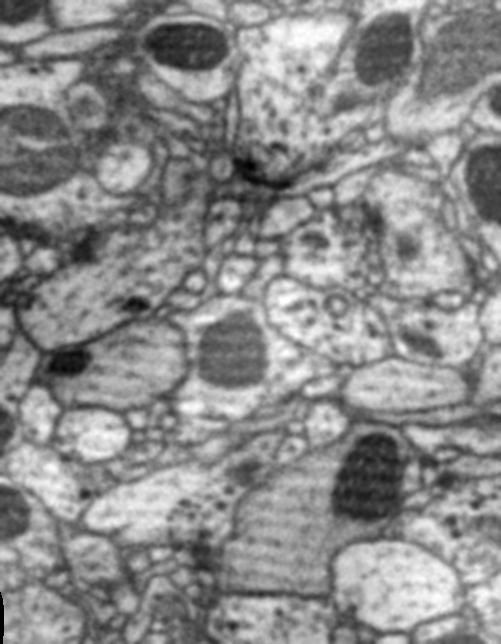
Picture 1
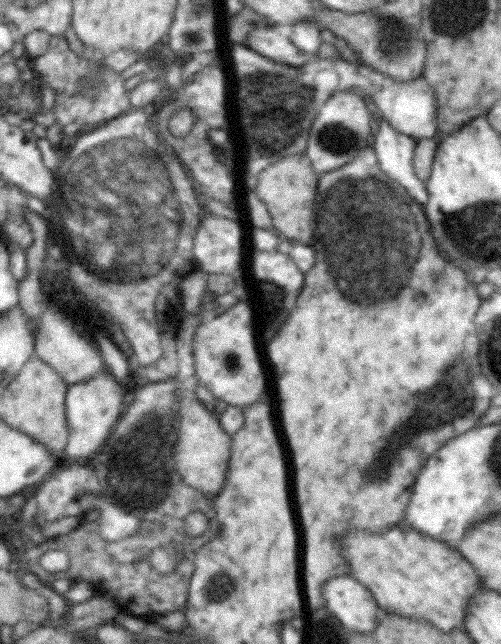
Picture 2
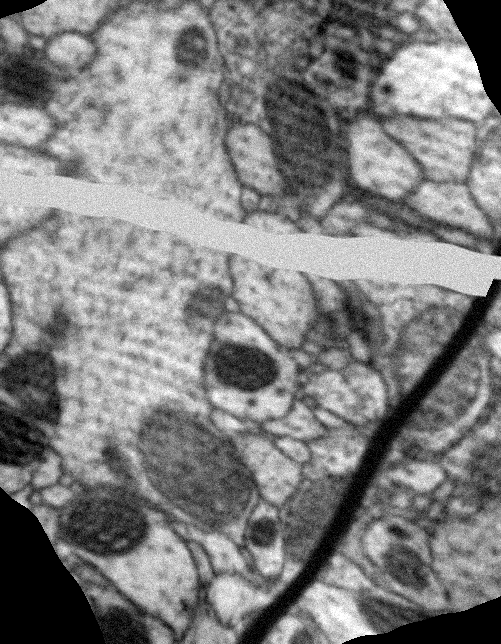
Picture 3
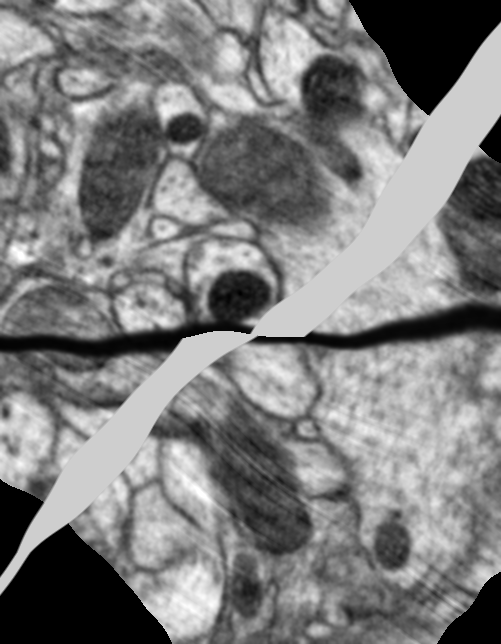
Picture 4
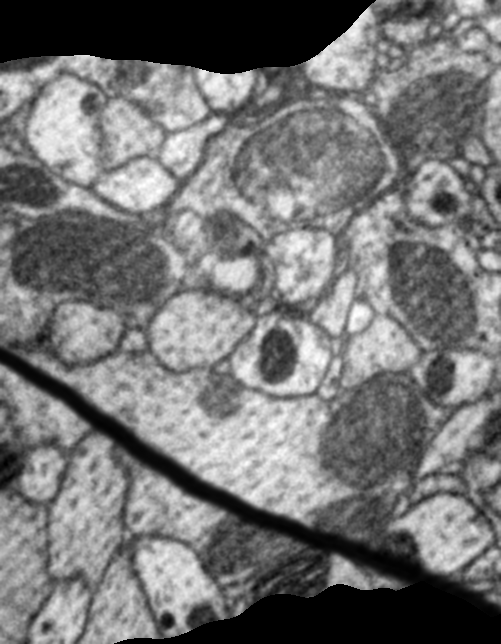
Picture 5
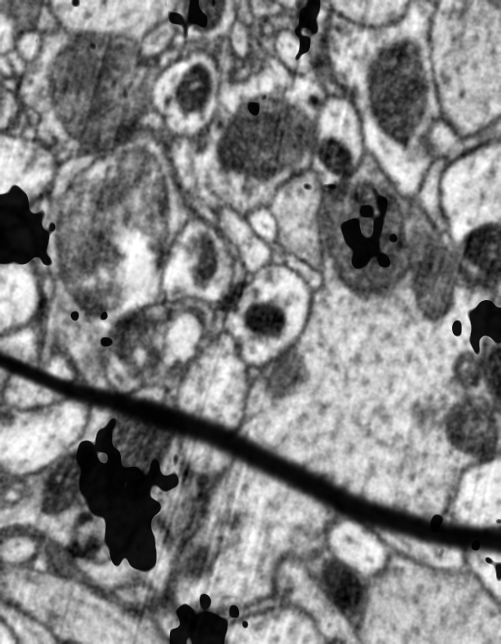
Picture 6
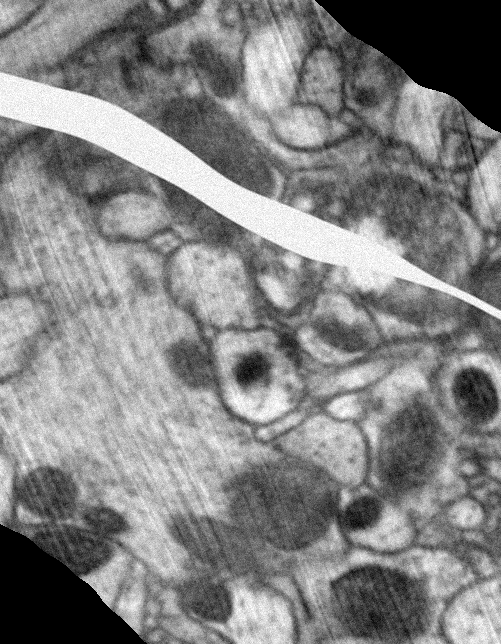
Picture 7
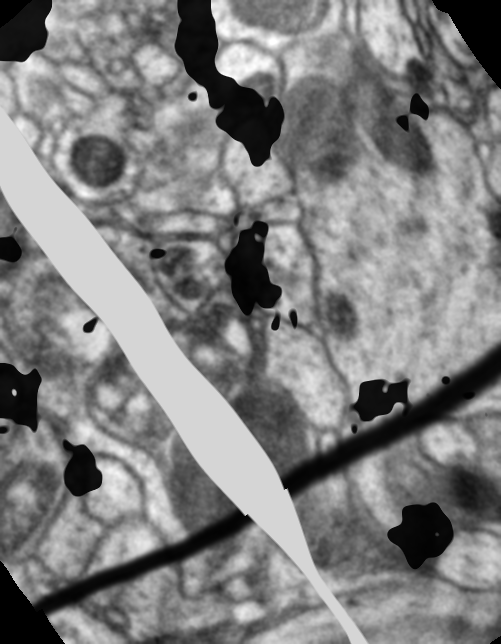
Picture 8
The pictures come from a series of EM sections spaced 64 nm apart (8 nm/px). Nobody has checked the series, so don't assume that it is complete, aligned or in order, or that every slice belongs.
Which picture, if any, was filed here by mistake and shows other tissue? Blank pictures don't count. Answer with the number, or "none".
1

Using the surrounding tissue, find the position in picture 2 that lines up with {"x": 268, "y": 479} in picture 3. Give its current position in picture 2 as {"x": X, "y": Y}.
{"x": 296, "y": 187}

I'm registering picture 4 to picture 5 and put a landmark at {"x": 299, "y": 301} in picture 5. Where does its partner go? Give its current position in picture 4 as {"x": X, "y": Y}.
{"x": 177, "y": 299}

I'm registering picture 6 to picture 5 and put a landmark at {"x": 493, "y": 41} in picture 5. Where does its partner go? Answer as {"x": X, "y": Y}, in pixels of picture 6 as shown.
{"x": 35, "y": 29}

